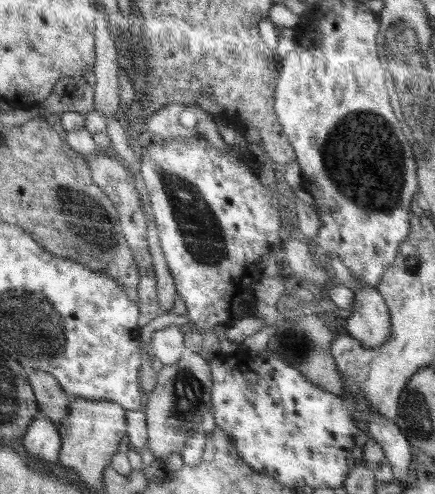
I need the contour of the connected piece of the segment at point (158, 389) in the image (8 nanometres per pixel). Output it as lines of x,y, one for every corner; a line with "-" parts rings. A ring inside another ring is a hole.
188,348
182,351
178,362
164,365
157,374
156,385
143,410
147,422
147,445
156,459
166,462
169,454
181,453
194,433
194,426
202,424
202,417
211,404
211,374
210,362

